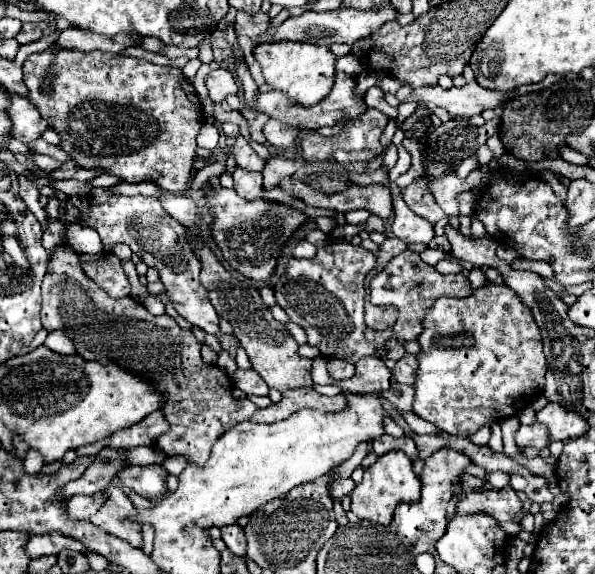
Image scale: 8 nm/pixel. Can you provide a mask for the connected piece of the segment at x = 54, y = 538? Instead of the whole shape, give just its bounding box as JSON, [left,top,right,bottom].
[26,532,84,558]

